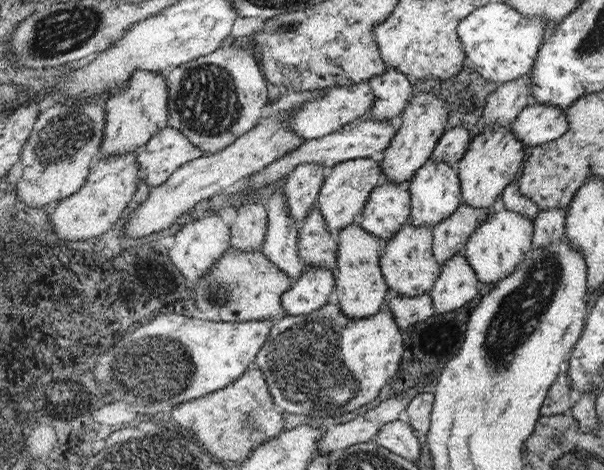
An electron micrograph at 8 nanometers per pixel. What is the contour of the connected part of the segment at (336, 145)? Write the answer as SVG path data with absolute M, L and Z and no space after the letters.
M367 116L359 118L329 135L305 140L295 152L290 152L285 158L281 158L273 164L269 164L262 171L247 177L247 187L245 189L253 189L255 187L258 190L257 193L265 191L265 188L270 188L273 181L277 181L278 178L287 177L288 173L291 173L298 165L303 163L317 163L333 167L335 164L348 160L371 158L375 153L387 151L396 132L391 121L373 121L373 119L369 119Z

